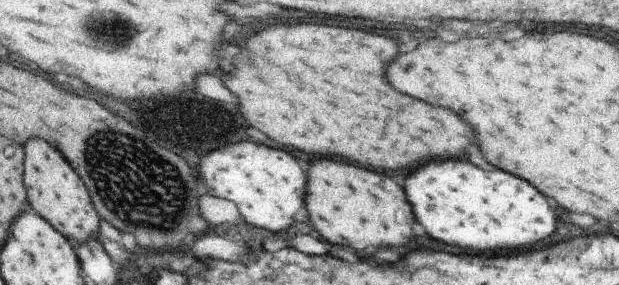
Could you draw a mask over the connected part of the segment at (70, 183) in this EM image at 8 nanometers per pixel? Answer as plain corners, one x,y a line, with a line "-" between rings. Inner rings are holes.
29,139
23,145
23,187
27,207
67,239
71,246
83,245
87,239
97,238
100,215
93,209
91,198
81,178
66,159
41,139

